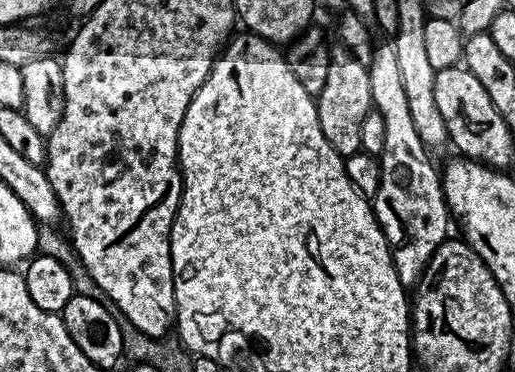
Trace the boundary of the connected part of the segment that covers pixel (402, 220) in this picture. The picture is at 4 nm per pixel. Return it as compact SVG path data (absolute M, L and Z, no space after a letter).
M384 40L388 42L377 41L372 48L372 58L366 63L368 67L368 75L370 76L370 96L372 97L372 104L375 113L382 116L382 124L384 125L384 143L382 144L382 152L378 156L380 163L380 183L378 184L377 192L375 197L371 199L372 210L376 214L378 224L382 228L382 232L386 236L386 244L390 248L390 256L394 260L394 268L398 272L398 280L402 280L402 284L405 288L415 287L416 283L419 282L421 276L424 274L426 264L430 260L430 256L434 256L434 252L442 243L449 237L448 234L448 222L450 223L450 215L448 213L448 201L444 199L444 183L442 181L441 171L438 166L432 163L429 147L424 145L422 136L418 136L418 128L414 128L414 120L410 116L410 108L406 105L406 91L402 85L402 71L398 64L398 52L396 51L396 43L392 40Z

